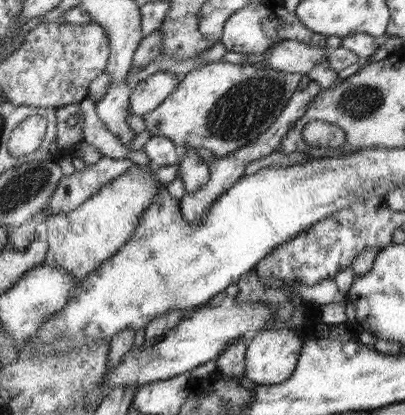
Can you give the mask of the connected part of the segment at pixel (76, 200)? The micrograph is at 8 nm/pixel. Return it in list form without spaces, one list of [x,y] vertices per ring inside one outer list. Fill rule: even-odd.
[[[102,158],[92,165],[86,165],[81,170],[75,170],[70,175],[63,176],[55,193],[48,202],[49,214],[68,214],[85,204],[93,194],[108,182],[120,177],[132,165],[138,166],[130,159]]]

